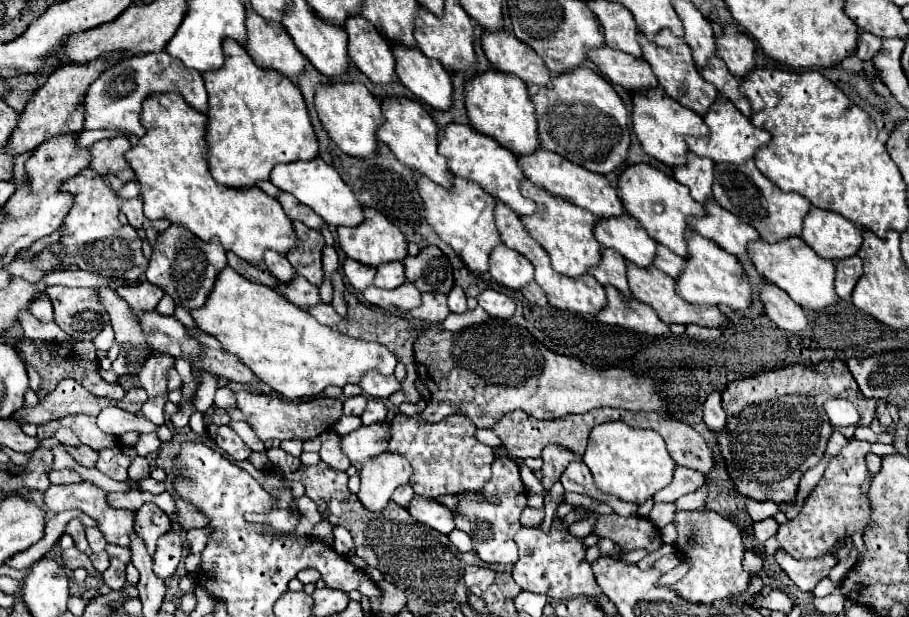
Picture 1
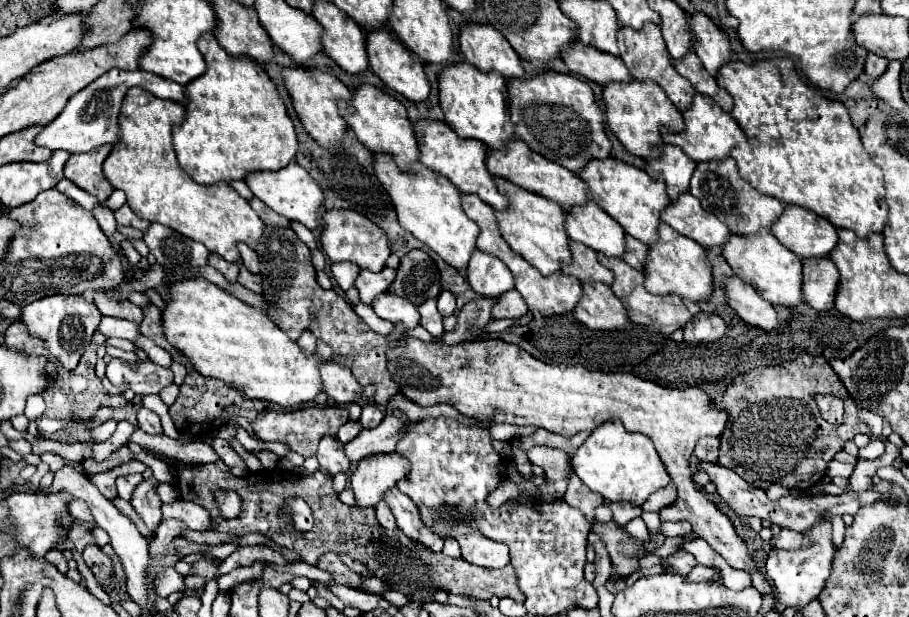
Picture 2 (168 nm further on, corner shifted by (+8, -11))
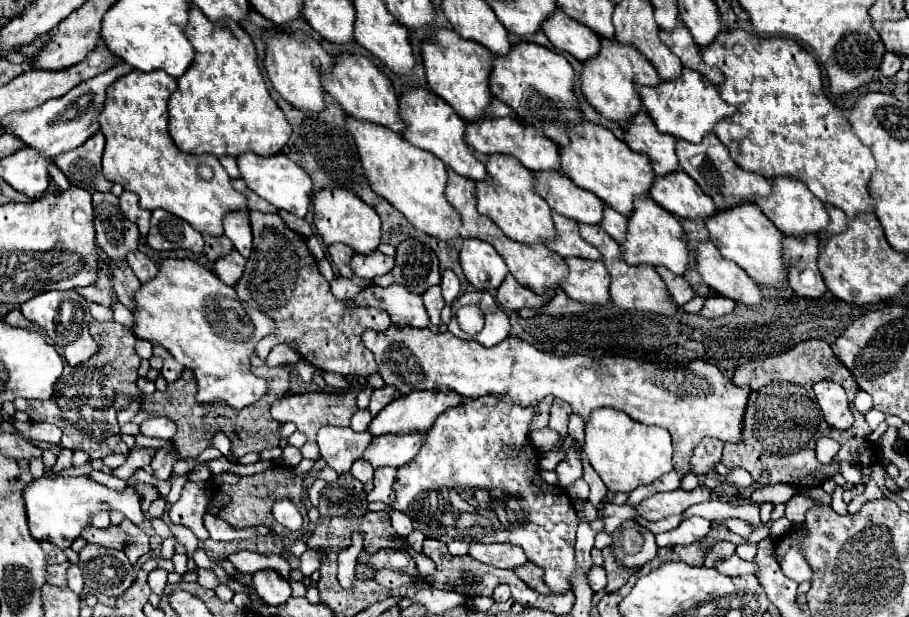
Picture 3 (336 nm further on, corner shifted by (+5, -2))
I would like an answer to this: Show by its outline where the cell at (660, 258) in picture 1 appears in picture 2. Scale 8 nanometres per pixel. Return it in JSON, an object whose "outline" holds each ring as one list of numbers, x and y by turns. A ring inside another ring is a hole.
{"outline":[[626,236,626,248,628,252,624,254,624,260,628,264,632,264,636,270,644,272,644,266,646,266,646,256,648,256,648,246,638,242,636,238,632,236]]}

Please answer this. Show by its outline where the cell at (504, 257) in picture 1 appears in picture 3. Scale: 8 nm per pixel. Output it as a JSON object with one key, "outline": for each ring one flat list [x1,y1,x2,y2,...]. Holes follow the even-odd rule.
{"outline":[[463,239,459,263,467,281,479,291,497,289,507,275,507,265,499,253,489,243,479,239]]}

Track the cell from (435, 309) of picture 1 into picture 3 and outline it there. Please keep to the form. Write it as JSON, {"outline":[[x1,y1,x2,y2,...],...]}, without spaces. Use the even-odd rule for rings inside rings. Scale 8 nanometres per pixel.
{"outline":[[431,287,427,289,427,293,423,295,423,301,425,301,425,307,427,307,427,313,431,317,431,327,439,327,439,315,441,315,441,309,445,307,445,301,441,297,441,287]]}

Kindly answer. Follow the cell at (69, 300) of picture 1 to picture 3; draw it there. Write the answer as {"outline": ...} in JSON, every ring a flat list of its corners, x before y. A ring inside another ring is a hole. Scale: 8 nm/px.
{"outline":[[47,291,47,293,41,293,41,295,25,301,21,305,21,311,29,321,33,321,41,329,45,329,45,333,53,339,55,345,65,345,59,349,63,351,69,365,79,365,79,363,91,359,99,351,97,341,89,333,89,321,91,321,89,303,79,293,75,293,75,291]]}

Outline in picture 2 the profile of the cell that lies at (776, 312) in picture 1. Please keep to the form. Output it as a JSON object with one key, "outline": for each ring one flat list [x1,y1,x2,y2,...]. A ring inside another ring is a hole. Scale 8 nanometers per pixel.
{"outline":[[736,276,728,278,726,296,728,296,728,304,750,326,758,326,766,332,778,330,780,320,774,306,768,304,768,300,760,298,760,294,752,286,748,286,744,280]]}

